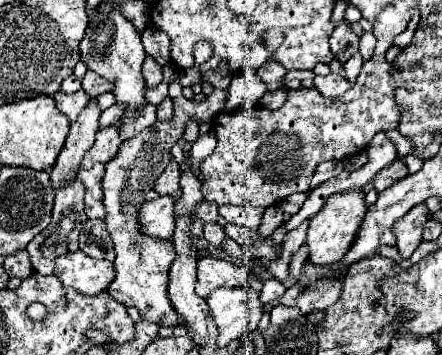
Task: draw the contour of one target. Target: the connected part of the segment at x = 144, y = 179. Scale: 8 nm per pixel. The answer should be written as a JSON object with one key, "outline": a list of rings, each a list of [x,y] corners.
{"outline":[[[173,81],[169,85],[169,97],[173,99],[173,119],[171,121],[155,121],[151,127],[143,129],[137,137],[127,139],[119,147],[119,155],[113,157],[105,165],[105,177],[103,177],[103,193],[105,193],[105,227],[113,239],[115,245],[115,271],[117,277],[109,285],[109,295],[119,301],[125,307],[135,307],[141,317],[163,325],[163,327],[175,327],[181,325],[179,315],[175,309],[171,309],[171,301],[167,301],[167,281],[169,281],[169,269],[171,261],[175,259],[173,241],[147,237],[139,231],[137,221],[137,207],[143,203],[143,197],[147,191],[153,189],[159,173],[167,167],[171,159],[171,147],[183,137],[187,123],[193,119],[197,123],[209,123],[215,119],[217,113],[223,111],[227,91],[215,89],[203,103],[189,101],[181,93],[179,81]]]}

